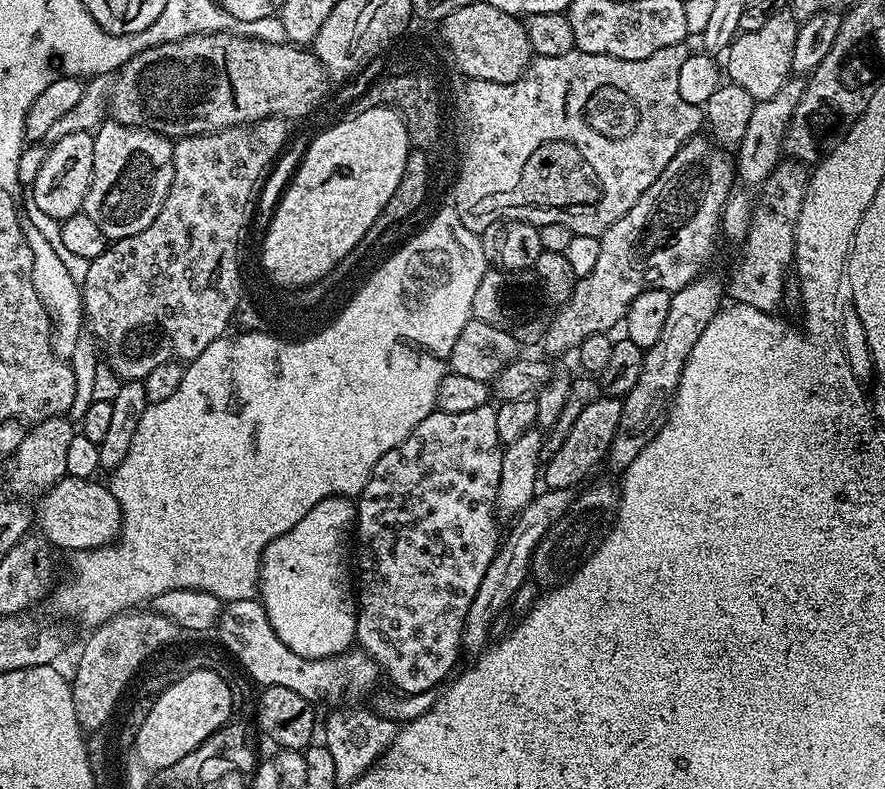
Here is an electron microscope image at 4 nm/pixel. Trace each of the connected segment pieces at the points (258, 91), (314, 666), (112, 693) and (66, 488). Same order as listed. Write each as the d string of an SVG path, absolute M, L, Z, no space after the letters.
M207 32L206 34L194 34L182 38L178 42L166 42L158 46L150 46L142 50L142 54L134 54L130 62L126 62L115 73L112 81L112 99L110 101L110 116L117 124L134 126L135 128L145 128L151 132L157 132L169 138L179 138L182 136L201 136L207 132L221 132L224 128L233 128L239 124L253 124L255 120L264 120L268 116L282 116L293 118L292 116L308 116L320 104L320 99L324 96L324 91L330 85L330 77L324 71L316 53L304 46L297 46L291 42L282 44L267 44L261 40L252 40L249 36L237 36L234 32Z
M259 599L227 601L218 621L219 632L219 643L225 653L235 663L237 660L260 686L286 686L286 690L302 694L302 698L306 698L313 706L344 706L347 705L344 704L347 700L352 703L349 705L359 705L356 704L359 700L366 699L368 695L371 697L377 691L376 683L382 680L380 667L363 650L349 650L341 656L321 660L311 660L302 658L302 654L294 654L294 650L290 650L290 646L286 646L286 642L282 642L278 634L274 634L274 626L270 626L270 618L266 618L266 610Z
M129 610L120 612L110 618L105 624L95 625L80 652L80 661L76 664L76 673L71 673L72 697L74 698L74 714L78 714L80 727L85 730L100 728L112 716L112 711L117 711L126 689L132 683L132 677L144 663L161 648L167 648L177 643L176 635L181 635L182 629L170 618L151 610Z
M65 476L54 488L39 497L40 513L34 516L40 523L44 540L55 549L69 548L69 553L88 552L91 548L104 548L120 535L120 507L107 483L96 484L95 479L83 480Z

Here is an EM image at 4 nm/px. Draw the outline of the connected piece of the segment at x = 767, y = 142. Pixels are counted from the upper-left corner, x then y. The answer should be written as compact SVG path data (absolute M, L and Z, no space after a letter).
M792 78L782 86L782 90L778 90L778 94L774 94L774 98L766 98L754 104L750 122L747 123L746 132L738 145L740 153L735 153L734 156L736 165L734 184L737 189L763 189L764 183L767 182L770 174L782 159L780 151L784 148L784 140L789 139L790 118L794 114L803 93L804 84L801 81L796 81L796 78Z

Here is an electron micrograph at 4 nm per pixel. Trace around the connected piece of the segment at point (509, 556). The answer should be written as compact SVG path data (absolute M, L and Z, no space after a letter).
M550 488L537 491L529 504L519 512L511 522L512 529L508 536L503 537L502 543L496 549L496 557L486 566L486 574L482 578L482 583L478 586L478 594L474 594L474 602L470 602L470 610L466 614L466 622L462 630L460 639L463 651L471 654L479 654L488 647L490 637L488 637L488 627L496 620L496 615L515 598L520 592L520 587L530 576L532 566L532 555L542 542L546 530L566 514L566 510L572 505L574 496L566 488Z

